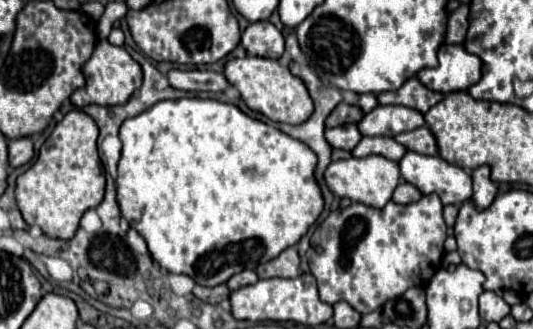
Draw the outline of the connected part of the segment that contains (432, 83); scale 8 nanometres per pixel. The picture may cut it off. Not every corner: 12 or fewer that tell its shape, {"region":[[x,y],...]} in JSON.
{"region":[[442,44],[438,66],[418,80],[448,94],[482,78],[482,62],[464,46]]}

